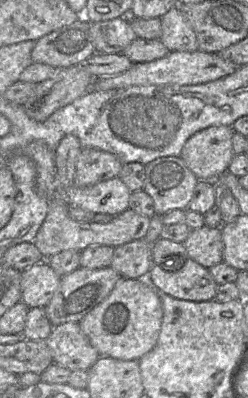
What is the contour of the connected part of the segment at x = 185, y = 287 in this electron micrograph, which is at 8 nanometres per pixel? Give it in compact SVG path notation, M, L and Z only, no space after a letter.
M186 257L178 271L164 271L159 265L152 265L148 282L153 288L178 299L194 302L214 300L218 284L208 268Z

